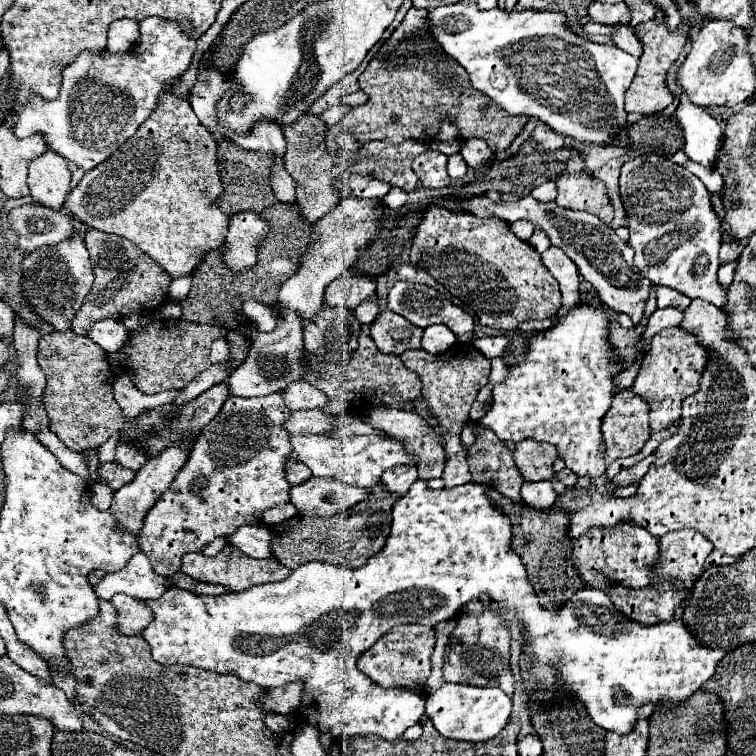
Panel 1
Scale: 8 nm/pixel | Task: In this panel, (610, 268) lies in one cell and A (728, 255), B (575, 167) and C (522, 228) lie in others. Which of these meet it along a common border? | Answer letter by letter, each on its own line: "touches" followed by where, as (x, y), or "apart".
A: apart
B: touches (582, 210)
C: touches (525, 219)

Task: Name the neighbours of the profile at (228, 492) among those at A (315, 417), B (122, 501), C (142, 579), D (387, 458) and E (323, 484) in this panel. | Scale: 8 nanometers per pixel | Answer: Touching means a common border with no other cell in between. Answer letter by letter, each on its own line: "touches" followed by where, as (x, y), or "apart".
A: touches (284, 424)
B: touches (167, 489)
C: touches (151, 565)
D: touches (291, 447)
E: touches (288, 495)

